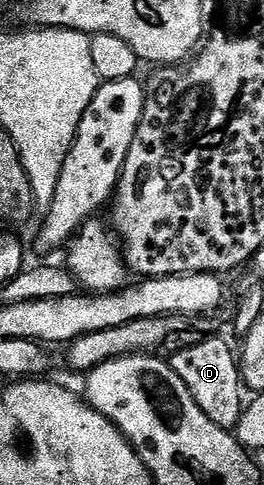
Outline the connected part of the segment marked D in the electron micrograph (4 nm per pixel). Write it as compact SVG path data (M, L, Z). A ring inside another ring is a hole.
M205 337L201 342L182 346L171 358L171 366L175 374L187 385L191 397L195 397L195 405L215 421L224 431L233 431L241 421L243 402L243 380L238 356L218 337Z

